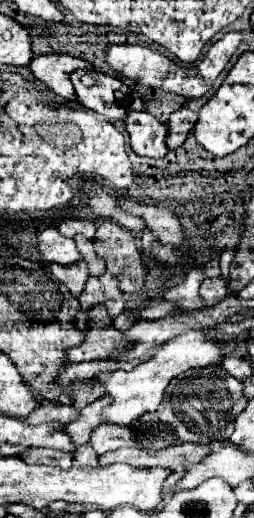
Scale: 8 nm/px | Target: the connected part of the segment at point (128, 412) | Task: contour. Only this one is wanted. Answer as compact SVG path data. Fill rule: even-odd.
M189 330L187 334L163 344L151 360L135 366L133 370L129 370L129 372L117 370L111 374L101 374L99 380L95 380L95 382L103 384L105 392L109 392L113 396L113 404L105 408L103 416L115 424L129 424L129 426L137 424L137 420L143 414L157 410L157 406L161 404L165 390L173 378L177 378L179 374L183 374L191 368L215 366L223 360L223 356L225 356L225 350L221 348L221 342L217 340L217 336L211 336L201 330Z

